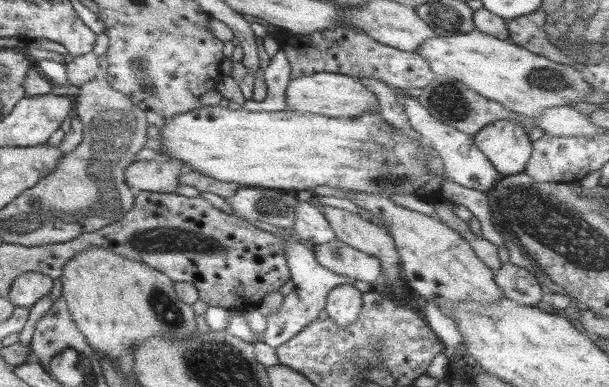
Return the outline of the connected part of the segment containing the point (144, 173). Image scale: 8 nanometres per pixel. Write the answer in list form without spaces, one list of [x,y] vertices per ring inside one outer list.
[[[169,158],[134,161],[125,168],[125,183],[135,190],[173,193],[180,185],[184,163]]]

